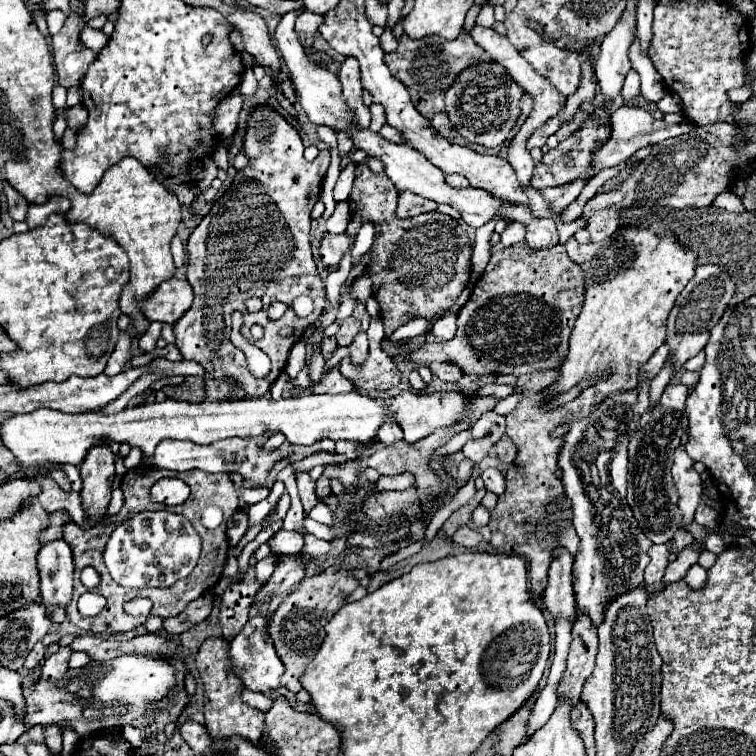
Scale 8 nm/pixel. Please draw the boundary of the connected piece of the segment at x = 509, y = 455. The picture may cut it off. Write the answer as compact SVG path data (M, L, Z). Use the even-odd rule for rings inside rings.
M503 436L503 438L497 442L495 452L497 452L499 460L503 460L505 464L513 464L513 460L515 460L515 456L517 456L517 446L513 446L513 442L511 442L507 436Z

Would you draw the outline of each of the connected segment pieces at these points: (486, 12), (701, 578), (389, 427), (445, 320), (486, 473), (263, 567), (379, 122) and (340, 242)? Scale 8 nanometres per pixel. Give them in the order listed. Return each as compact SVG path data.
M485 4L483 10L481 10L479 16L477 16L477 24L479 24L479 26L485 26L485 28L491 28L493 22L495 22L495 20L493 20L493 6Z
M693 564L693 566L689 568L687 576L685 576L685 582L689 584L689 588L701 590L701 588L705 586L705 582L707 582L707 570L701 568L699 564Z
M385 422L381 428L379 428L379 434L377 434L377 438L383 442L383 444L395 444L397 440L403 440L403 430L397 426L397 424L393 424L393 422Z
M443 316L433 324L433 334L439 336L441 340L451 340L457 332L457 324L455 324L455 316Z
M487 468L487 470L483 470L481 478L483 478L485 488L487 488L489 492L503 494L503 490L505 490L505 478L503 478L503 474L501 474L499 470L495 470L495 468Z
M275 554L267 556L265 560L259 560L257 566L255 566L255 570L257 570L257 580L261 580L261 582L263 582L263 580L269 580L277 564L279 564L279 556L275 556Z
M373 104L371 106L371 123L369 128L379 132L383 126L385 126L385 110L379 104Z
M327 234L323 240L321 240L321 246L319 246L319 256L321 256L321 262L325 266L337 266L343 258L343 254L349 250L353 238L349 234Z

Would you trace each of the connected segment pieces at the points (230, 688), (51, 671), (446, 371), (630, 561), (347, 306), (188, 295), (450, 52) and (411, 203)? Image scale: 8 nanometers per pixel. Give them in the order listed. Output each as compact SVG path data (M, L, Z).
M219 636L219 638L209 638L203 642L199 654L197 654L197 672L205 690L205 726L213 738L229 738L229 736L241 736L251 742L257 742L263 734L265 726L265 714L259 710L253 710L245 702L241 702L241 688L243 682L235 674L229 658L229 642Z
M59 648L55 654L51 654L45 664L43 664L43 670L41 670L41 676L47 680L57 680L57 678L63 678L63 674L67 672L67 660L71 656L71 650L65 648Z
M433 362L429 364L429 368L435 376L445 376L445 382L455 382L463 376L463 370L459 366L455 368L455 364L449 364L449 362Z
M637 390L619 392L603 400L589 418L573 422L559 454L563 490L573 502L573 526L581 538L573 564L575 614L587 616L593 628L601 622L601 612L605 614L605 602L613 602L613 598L643 584L643 570L649 564L647 550L653 546L637 526L625 498L629 464L627 424L633 418L631 408L635 400Z
M351 292L343 296L343 302L341 302L341 306L339 306L339 314L337 314L337 322L339 322L339 324L351 316L351 312L353 312L355 304L357 304L357 300L353 300Z
M171 278L163 282L147 300L141 302L143 314L149 320L173 324L189 306L193 304L193 290L189 288L187 280Z
M461 32L457 40L445 40L439 36L425 36L425 38L413 40L403 34L397 50L391 54L385 54L385 64L391 70L391 74L407 86L415 108L429 120L429 124L445 138L451 138L453 128L445 112L443 96L449 90L449 86L455 82L457 74L469 64L481 60L481 54L483 54L483 48L479 48L473 42L473 38L465 32Z
M401 192L399 196L399 206L397 206L397 216L399 218L411 218L411 216L419 216L423 212L431 212L437 210L437 202L421 198L413 192Z

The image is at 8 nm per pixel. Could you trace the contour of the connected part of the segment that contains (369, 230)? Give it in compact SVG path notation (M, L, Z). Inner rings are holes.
M371 222L363 223L357 238L355 238L355 246L353 246L353 260L357 260L363 252L367 252L373 244L373 238L375 238L375 228Z

